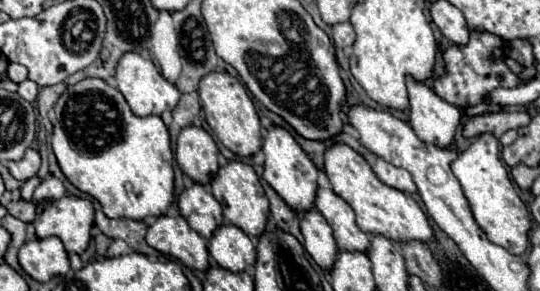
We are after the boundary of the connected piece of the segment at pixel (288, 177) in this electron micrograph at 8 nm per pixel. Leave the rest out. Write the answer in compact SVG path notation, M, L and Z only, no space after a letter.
M271 126L267 130L267 136L263 140L263 152L265 152L265 182L287 202L289 208L295 212L305 212L315 208L315 196L317 196L317 168L309 160L309 156L301 150L301 146L295 142L295 138L279 126Z

